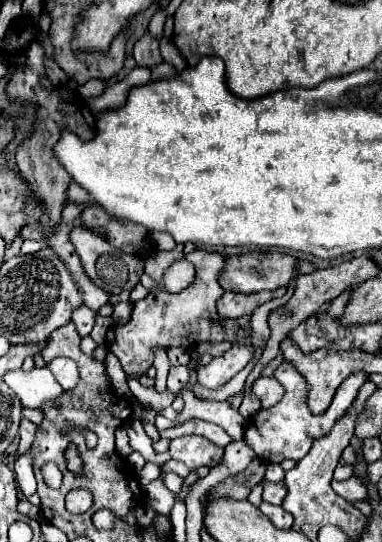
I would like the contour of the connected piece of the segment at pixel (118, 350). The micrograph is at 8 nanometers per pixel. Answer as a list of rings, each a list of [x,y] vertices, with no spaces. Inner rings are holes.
[[[197,247],[193,253],[189,253],[189,261],[195,263],[195,281],[185,287],[181,293],[167,293],[161,289],[153,289],[147,299],[137,301],[133,305],[133,315],[127,325],[115,325],[107,333],[107,347],[109,351],[121,361],[123,371],[127,375],[145,375],[145,371],[151,367],[153,353],[151,347],[185,347],[191,349],[193,343],[199,341],[235,341],[241,337],[251,335],[251,325],[247,327],[249,319],[221,319],[217,315],[217,299],[223,295],[223,289],[219,285],[219,273],[223,271],[223,257],[215,251],[205,251]]]

